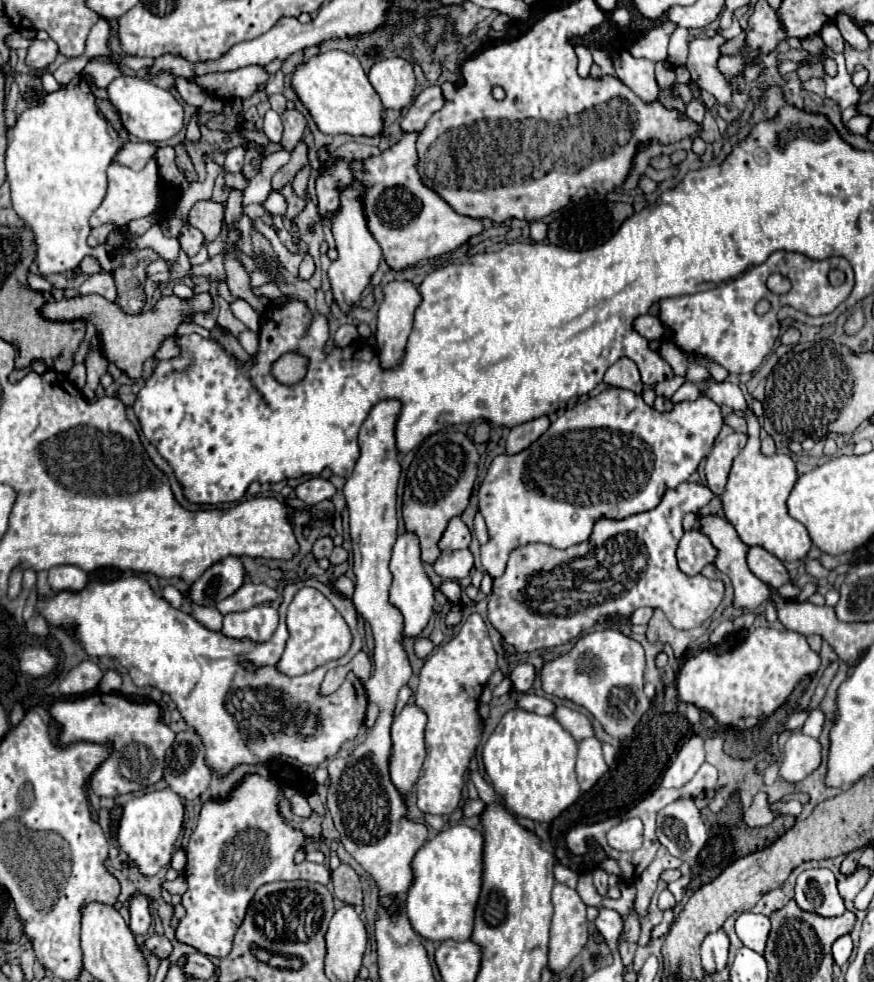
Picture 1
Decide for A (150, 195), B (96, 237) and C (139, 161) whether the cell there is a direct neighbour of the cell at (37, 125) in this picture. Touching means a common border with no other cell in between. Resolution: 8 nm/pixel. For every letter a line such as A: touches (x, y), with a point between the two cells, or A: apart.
A: touches (104, 196)
B: touches (87, 238)
C: touches (120, 146)

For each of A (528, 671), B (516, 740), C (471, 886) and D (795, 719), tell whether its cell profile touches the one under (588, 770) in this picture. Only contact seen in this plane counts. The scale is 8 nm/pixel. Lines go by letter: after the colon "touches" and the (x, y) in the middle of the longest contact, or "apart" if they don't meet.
A: apart
B: touches (575, 769)
C: apart
D: apart

